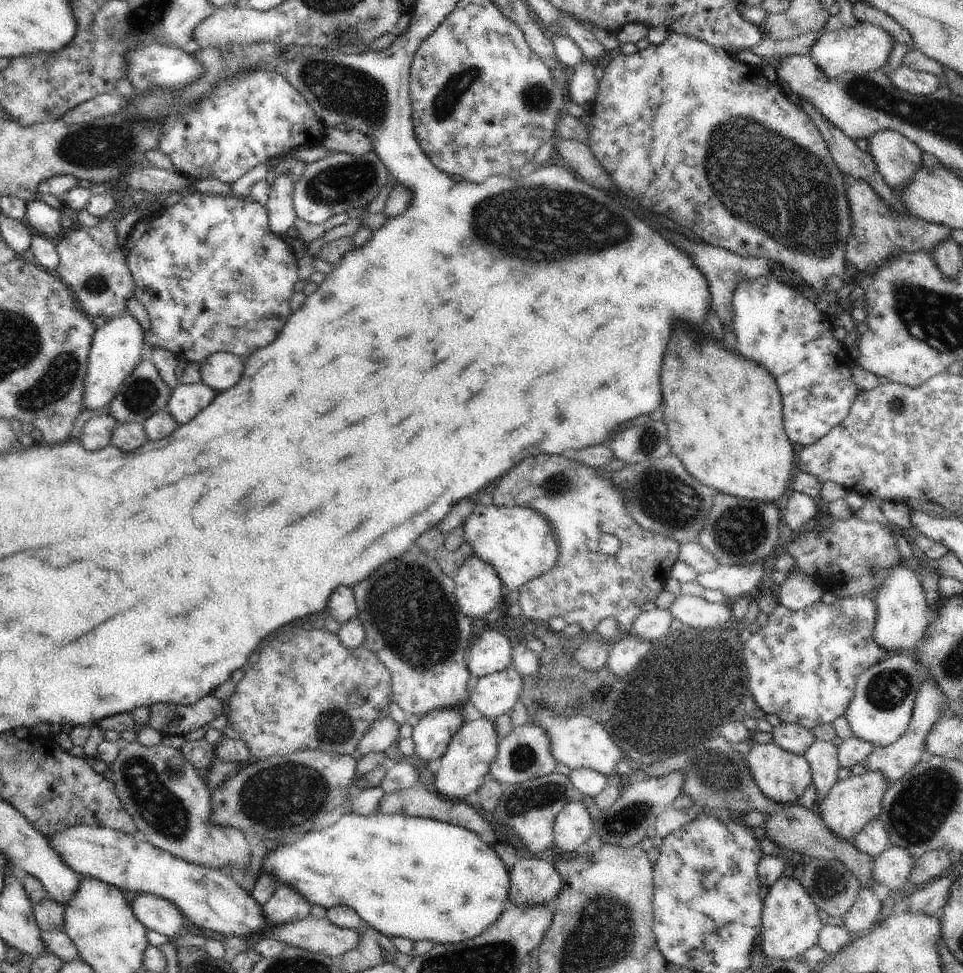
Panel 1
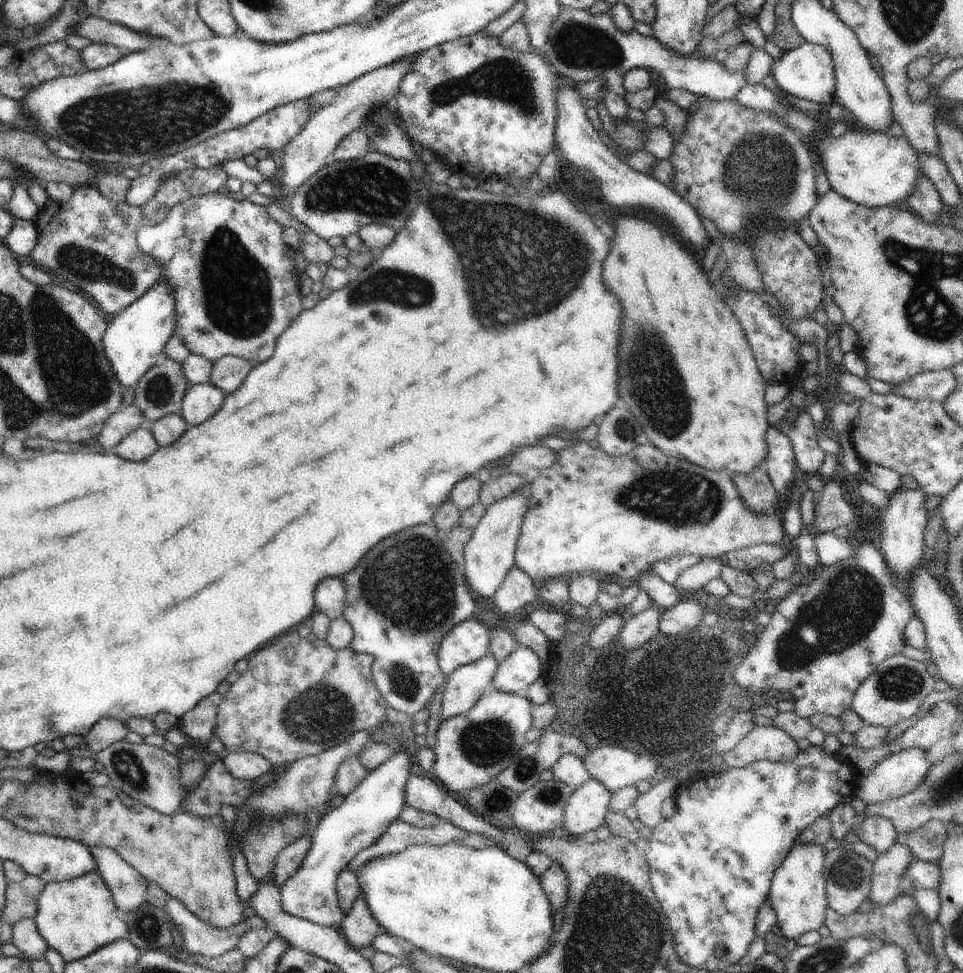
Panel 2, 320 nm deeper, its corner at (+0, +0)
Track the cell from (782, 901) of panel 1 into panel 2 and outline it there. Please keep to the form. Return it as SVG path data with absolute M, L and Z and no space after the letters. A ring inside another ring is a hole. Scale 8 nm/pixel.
M795 843L771 878L767 900L775 912L778 926L787 939L796 941L802 934L818 930L823 925L825 910L828 907L823 873L826 853L823 845Z

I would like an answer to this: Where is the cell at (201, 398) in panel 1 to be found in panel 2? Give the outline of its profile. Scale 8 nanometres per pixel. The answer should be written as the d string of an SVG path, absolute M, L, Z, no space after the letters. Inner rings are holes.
M211 382L190 385L184 395L181 415L190 426L198 426L214 416L224 404L226 394Z

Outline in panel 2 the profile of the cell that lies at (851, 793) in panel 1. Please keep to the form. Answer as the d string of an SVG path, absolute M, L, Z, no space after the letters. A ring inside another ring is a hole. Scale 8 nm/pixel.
M923 748L904 749L885 758L869 775L858 781L854 797L860 797L867 804L899 799L914 792L924 781L934 765L928 761L928 751Z

